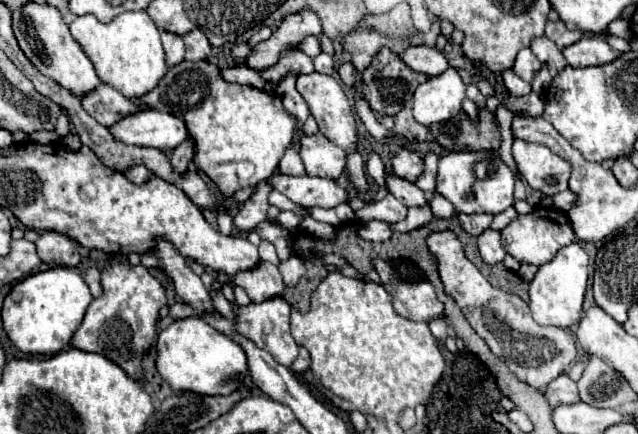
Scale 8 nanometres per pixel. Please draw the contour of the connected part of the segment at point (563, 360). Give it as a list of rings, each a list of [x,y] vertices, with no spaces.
[[[452,230],[430,232],[426,238],[426,246],[438,264],[444,292],[454,298],[474,332],[490,346],[492,354],[498,356],[512,370],[512,374],[516,374],[516,378],[532,388],[544,388],[548,382],[552,382],[572,366],[572,362],[576,360],[574,336],[562,328],[536,324],[528,304],[522,298],[494,288],[464,256],[462,242]]]

